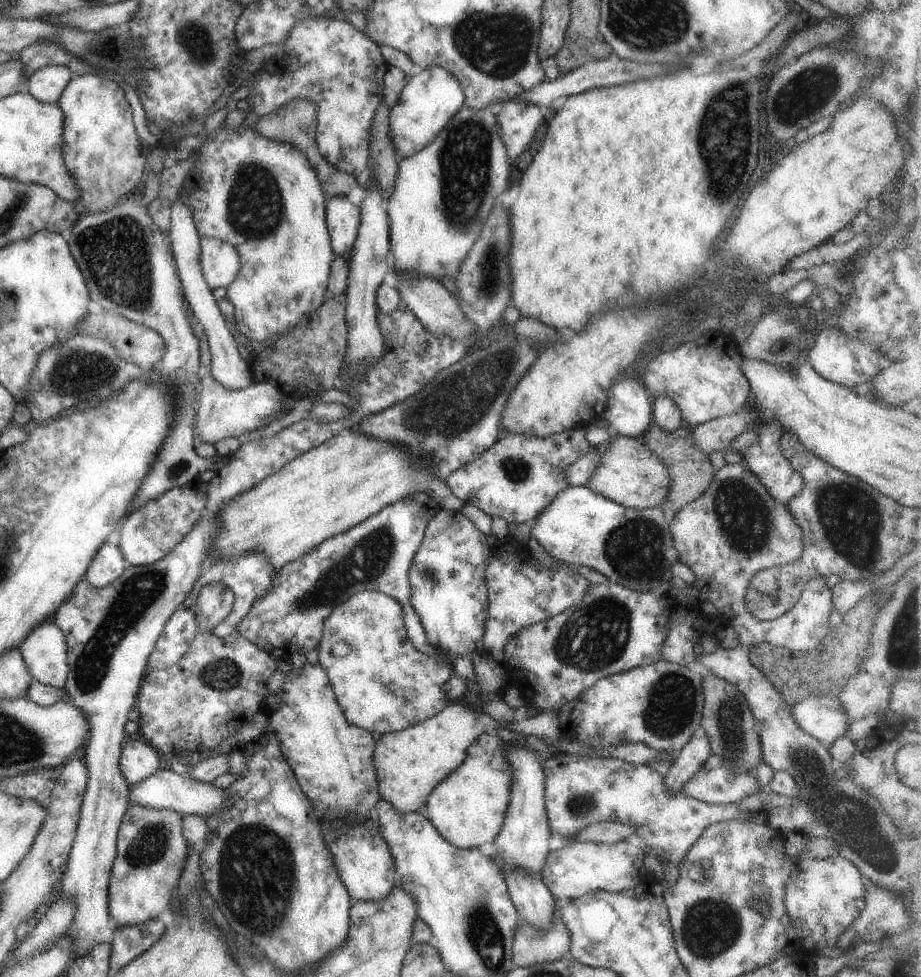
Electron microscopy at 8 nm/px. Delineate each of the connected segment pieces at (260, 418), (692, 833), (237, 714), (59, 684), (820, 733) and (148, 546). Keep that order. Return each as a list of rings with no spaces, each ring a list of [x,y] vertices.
[[[204,331],[198,340],[198,363],[201,370],[199,375],[199,406],[197,406],[197,439],[195,442],[206,442],[214,445],[223,437],[238,437],[249,431],[267,426],[269,422],[273,422],[276,418],[281,418],[286,411],[283,407],[283,399],[285,395],[278,388],[271,386],[266,382],[252,382],[249,386],[239,390],[227,390],[223,388],[208,372],[210,365],[210,352],[208,349],[207,336]]]
[[[558,750],[546,760],[544,782],[544,806],[546,819],[551,834],[557,834],[567,844],[577,841],[574,835],[578,830],[603,821],[615,821],[624,825],[634,826],[634,833],[645,846],[650,846],[650,852],[656,857],[662,856],[667,860],[665,864],[677,864],[682,861],[686,850],[691,843],[702,833],[707,826],[724,820],[748,821],[749,812],[739,812],[737,803],[714,805],[685,797],[683,793],[671,795],[663,786],[663,777],[651,770],[649,764],[631,764],[611,757],[590,757],[566,755]]]
[[[209,583],[203,586],[194,604],[194,617],[198,629],[191,644],[177,662],[159,670],[151,669],[145,672],[139,685],[135,709],[139,712],[137,735],[157,748],[157,753],[170,761],[179,752],[191,751],[199,754],[206,749],[214,749],[221,740],[243,724],[263,708],[265,683],[267,678],[275,672],[277,660],[243,638],[231,632],[225,638],[216,637],[211,630],[229,613],[234,599],[233,593],[221,583]]]
[[[51,619],[37,625],[18,646],[33,681],[62,689],[67,674],[64,634]]]
[[[829,695],[806,696],[789,708],[796,725],[827,746],[843,736],[851,722],[837,697]]]
[[[195,478],[188,484],[166,490],[125,516],[119,528],[118,547],[128,564],[151,564],[165,556],[201,516],[206,501],[205,490],[205,483]]]

